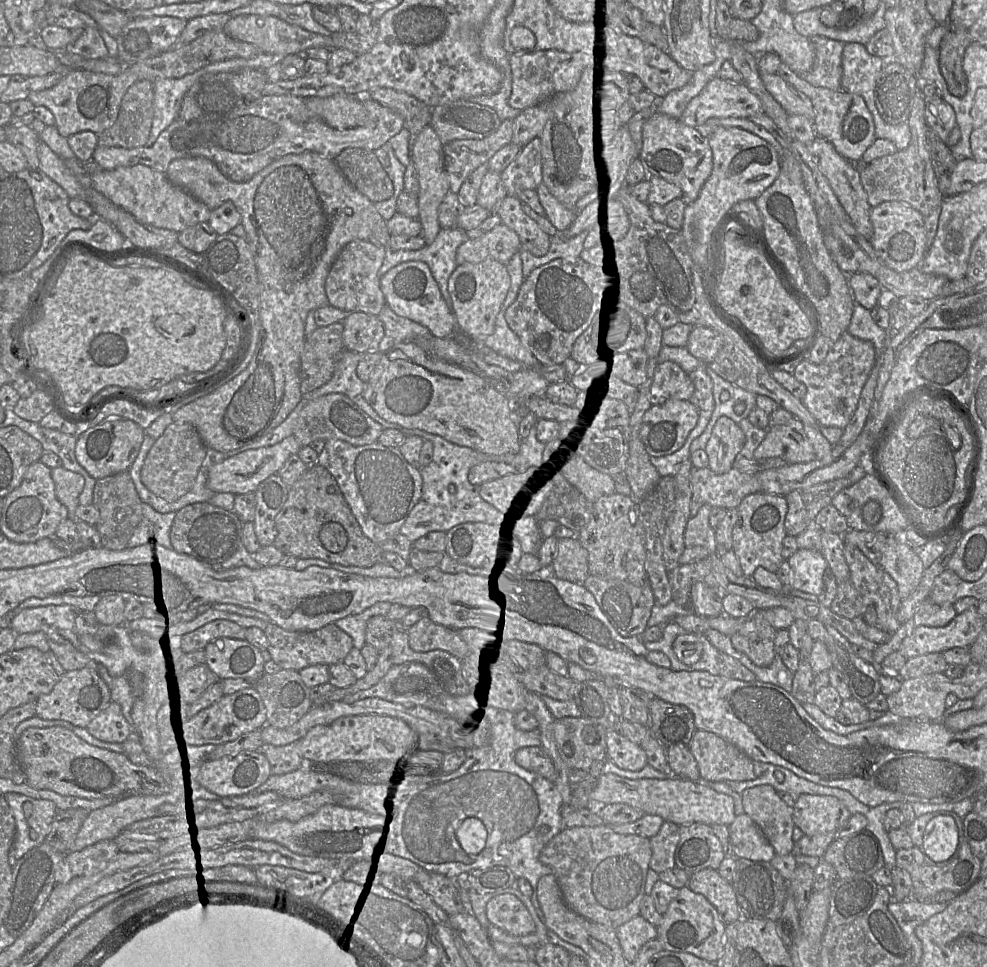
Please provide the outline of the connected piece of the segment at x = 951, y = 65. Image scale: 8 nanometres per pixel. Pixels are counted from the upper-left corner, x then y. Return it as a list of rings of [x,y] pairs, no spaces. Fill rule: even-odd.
[[[951,21],[940,24],[946,25],[946,33],[937,48],[939,70],[948,92],[953,96],[963,97],[967,86],[962,61],[964,51],[971,43],[971,37],[968,29]]]

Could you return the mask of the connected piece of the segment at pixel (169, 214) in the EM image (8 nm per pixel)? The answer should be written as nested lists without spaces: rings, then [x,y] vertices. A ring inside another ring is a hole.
[[[138,164],[91,173],[93,187],[113,204],[129,212],[143,224],[180,233],[187,227],[208,222],[211,210],[201,201],[172,184],[165,173]]]

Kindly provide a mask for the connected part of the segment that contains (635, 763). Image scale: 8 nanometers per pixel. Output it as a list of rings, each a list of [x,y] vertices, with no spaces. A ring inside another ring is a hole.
[[[616,730],[606,732],[606,755],[618,768],[627,771],[639,771],[647,763],[647,755],[640,745],[637,745]]]

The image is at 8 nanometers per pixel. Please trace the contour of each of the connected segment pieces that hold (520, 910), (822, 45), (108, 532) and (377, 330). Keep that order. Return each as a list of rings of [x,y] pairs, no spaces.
[[[512,894],[492,898],[486,905],[486,915],[492,925],[513,935],[525,936],[535,931],[528,909]]]
[[[821,36],[811,37],[810,40],[815,59],[812,68],[801,74],[801,78],[815,87],[842,90],[842,52],[845,43]]]
[[[129,471],[119,472],[96,480],[93,505],[99,510],[100,518],[96,529],[101,537],[101,547],[109,550],[124,550],[142,520],[142,504]]]
[[[364,312],[348,313],[343,321],[343,344],[345,349],[365,354],[379,350],[385,338],[385,330],[381,320]]]

